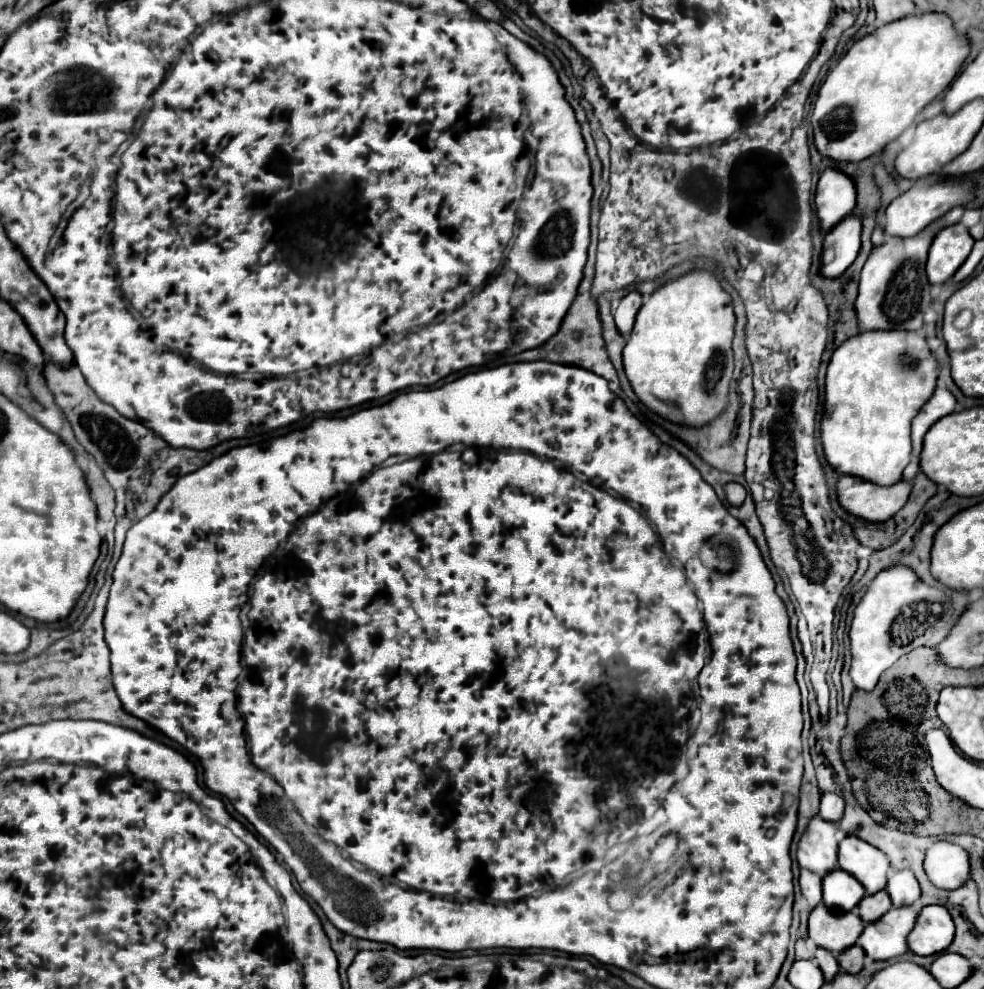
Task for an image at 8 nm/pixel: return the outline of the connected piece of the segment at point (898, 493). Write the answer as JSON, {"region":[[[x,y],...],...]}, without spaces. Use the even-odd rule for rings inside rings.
{"region":[[[841,476],[837,482],[837,502],[845,512],[867,522],[885,522],[899,512],[909,498],[911,484],[901,480],[895,486],[881,488],[853,476]]]}

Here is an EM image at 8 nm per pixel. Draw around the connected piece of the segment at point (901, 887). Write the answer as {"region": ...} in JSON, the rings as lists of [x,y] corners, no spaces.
{"region":[[[895,870],[895,872],[891,872],[885,890],[891,896],[891,902],[895,906],[915,904],[919,900],[919,896],[921,896],[919,882],[917,882],[917,878],[913,876],[911,870]]]}

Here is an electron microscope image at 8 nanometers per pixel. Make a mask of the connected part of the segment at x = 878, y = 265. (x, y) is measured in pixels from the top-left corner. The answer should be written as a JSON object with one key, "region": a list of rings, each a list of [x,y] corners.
{"region":[[[955,206],[939,220],[931,222],[923,232],[913,238],[885,238],[885,244],[875,248],[861,270],[859,296],[855,300],[855,316],[861,332],[869,330],[907,330],[917,332],[923,326],[923,312],[931,304],[931,288],[925,276],[927,252],[933,236],[951,224],[957,224],[965,212],[965,206]]]}

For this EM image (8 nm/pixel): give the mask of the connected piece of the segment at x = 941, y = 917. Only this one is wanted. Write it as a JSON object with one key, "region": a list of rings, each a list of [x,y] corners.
{"region":[[[925,906],[917,918],[915,928],[907,938],[907,944],[909,950],[919,956],[941,954],[953,942],[953,934],[955,934],[955,926],[947,908]]]}

